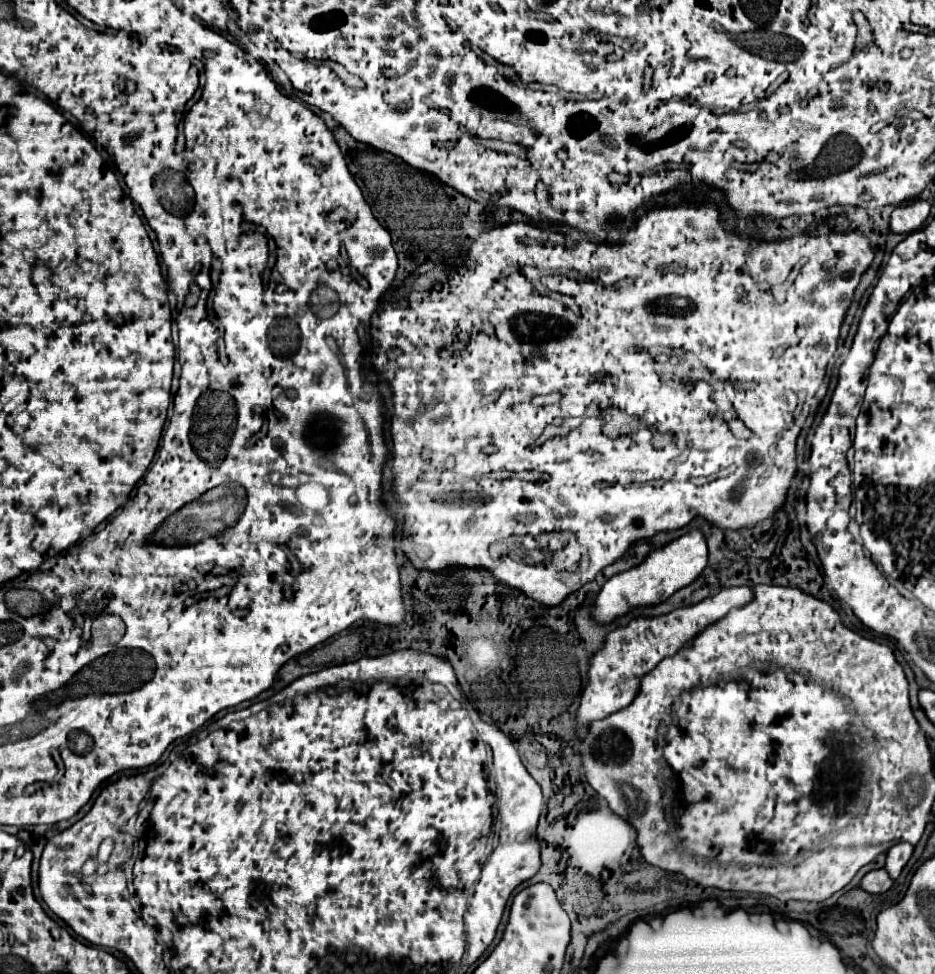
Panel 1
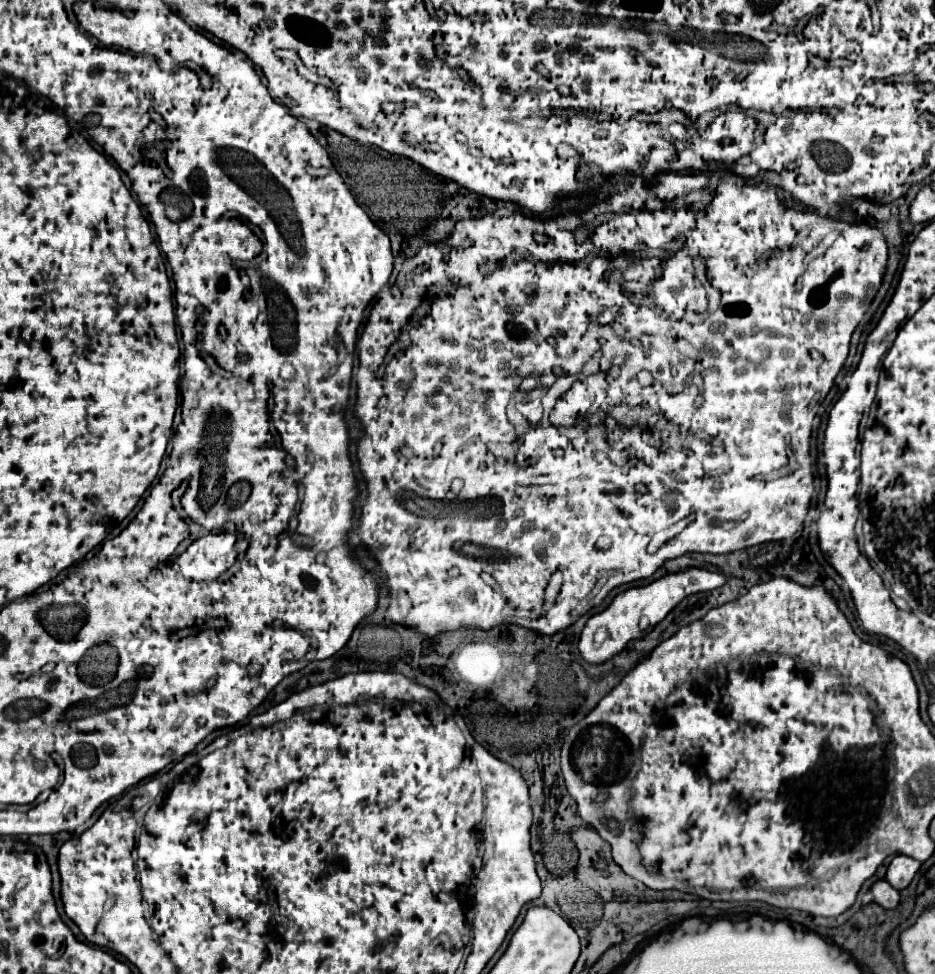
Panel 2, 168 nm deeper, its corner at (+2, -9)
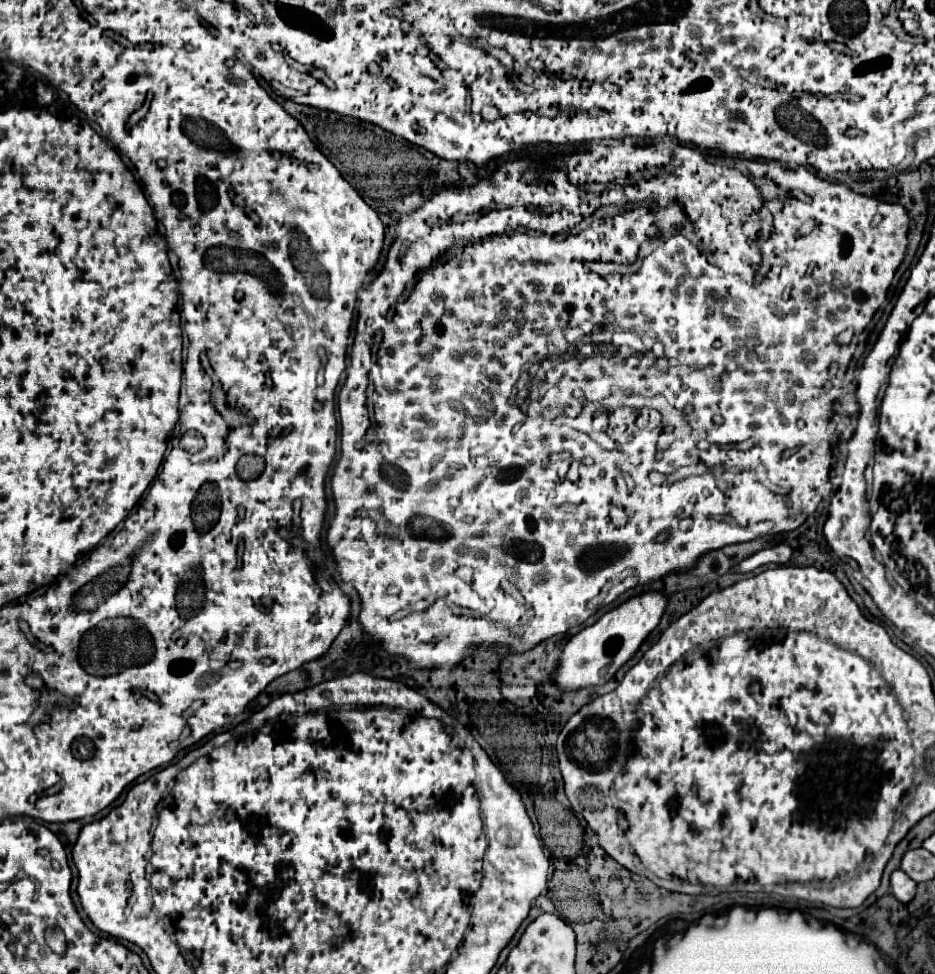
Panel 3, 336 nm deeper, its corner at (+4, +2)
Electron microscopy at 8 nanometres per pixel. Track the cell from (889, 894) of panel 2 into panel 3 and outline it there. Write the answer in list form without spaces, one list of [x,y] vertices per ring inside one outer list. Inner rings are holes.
[[[896,869],[890,877],[890,887],[892,887],[892,893],[898,901],[902,903],[910,903],[916,895],[916,881],[912,881],[902,869]]]

